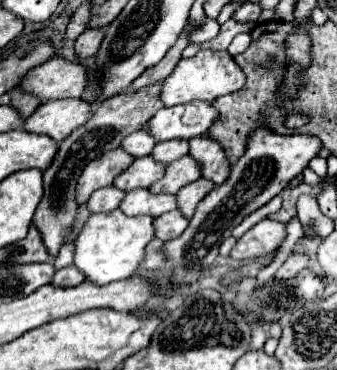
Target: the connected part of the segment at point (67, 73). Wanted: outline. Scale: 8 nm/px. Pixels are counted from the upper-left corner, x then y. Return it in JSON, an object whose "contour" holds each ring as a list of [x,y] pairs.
{"contour":[[[52,58],[30,70],[20,86],[34,92],[44,102],[58,98],[80,98],[88,88],[88,66],[78,60],[70,62],[64,58]]]}

